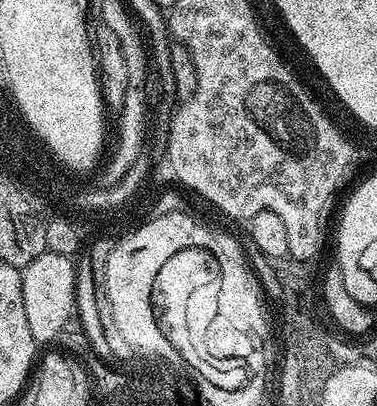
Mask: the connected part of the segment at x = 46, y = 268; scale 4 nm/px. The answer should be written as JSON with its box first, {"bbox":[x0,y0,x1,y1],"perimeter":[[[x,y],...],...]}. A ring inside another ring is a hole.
{"bbox":[21,249,77,344],"perimeter":[[[47,249],[26,267],[21,268],[24,313],[28,316],[28,329],[32,329],[35,344],[50,343],[66,327],[70,315],[75,314],[77,293],[76,263],[69,255]]]}

